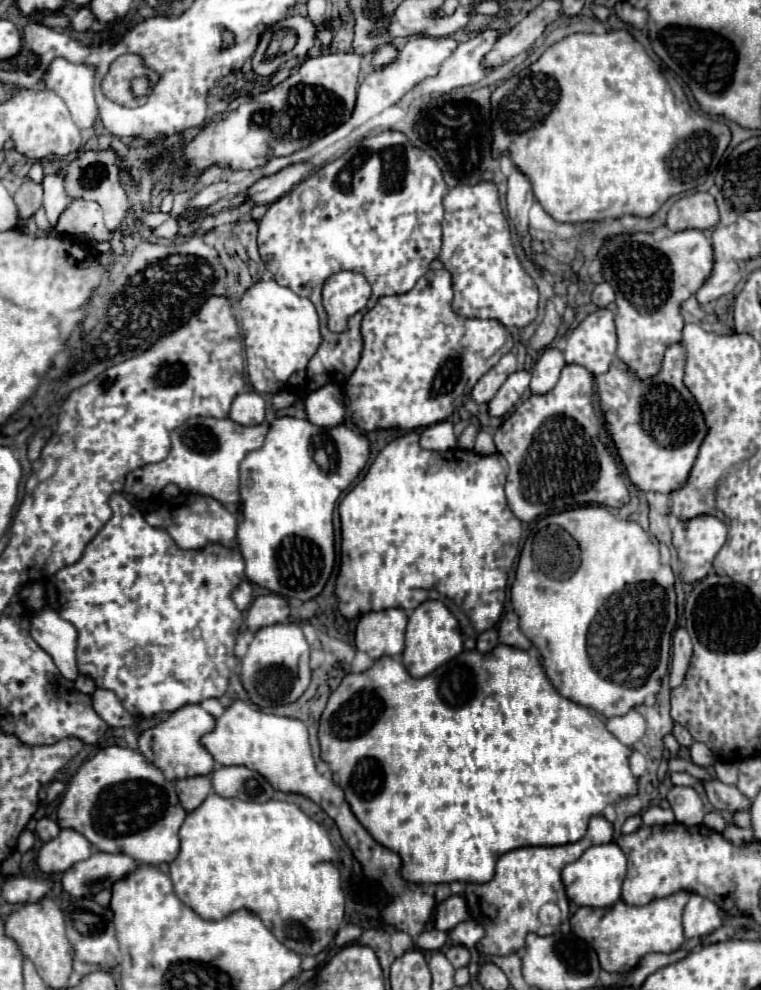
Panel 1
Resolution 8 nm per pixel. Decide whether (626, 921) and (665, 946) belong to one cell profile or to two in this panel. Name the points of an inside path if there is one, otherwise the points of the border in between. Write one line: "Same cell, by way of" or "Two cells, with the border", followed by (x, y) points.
Same cell, by way of (636, 936), (662, 944)

